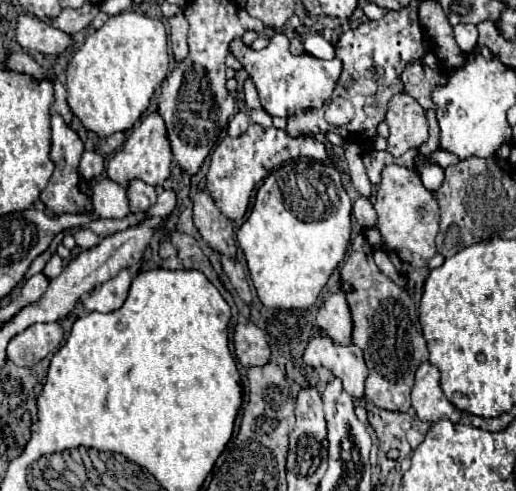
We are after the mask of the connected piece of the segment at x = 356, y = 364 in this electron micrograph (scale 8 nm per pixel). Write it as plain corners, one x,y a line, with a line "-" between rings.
326,333
310,339
304,351
304,363
310,367
326,367
342,379
344,389
352,397
364,395
364,379
368,375
362,351
356,345
338,345

